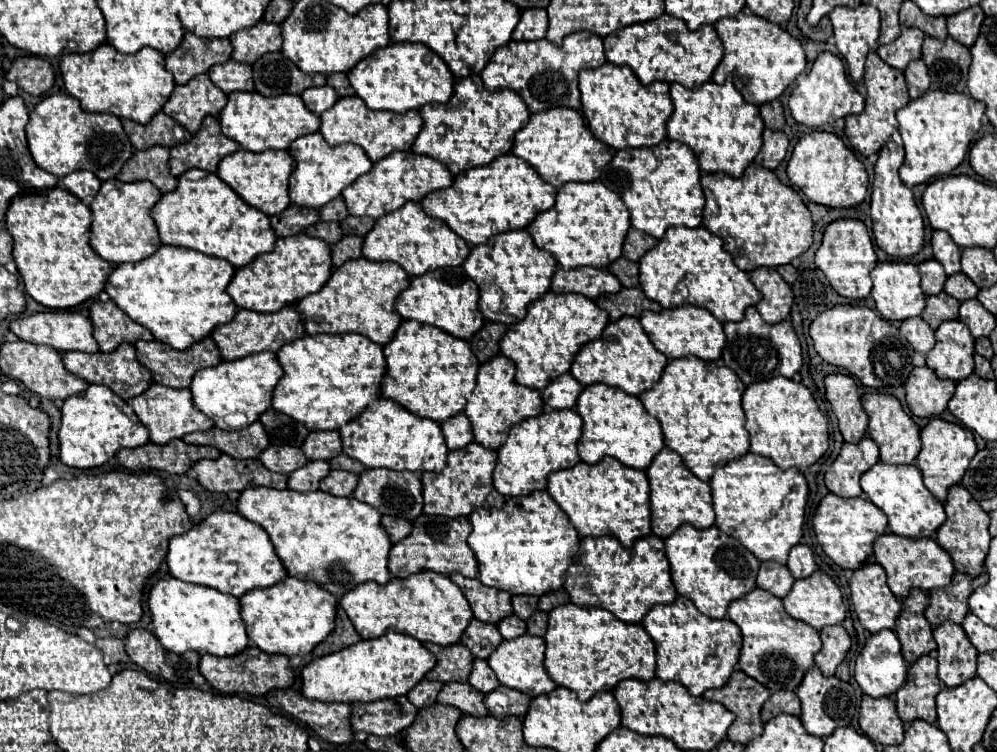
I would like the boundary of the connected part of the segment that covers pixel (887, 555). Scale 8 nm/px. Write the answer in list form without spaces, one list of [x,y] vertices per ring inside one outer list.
[[[897,534],[879,536],[875,542],[875,560],[887,572],[887,584],[897,598],[907,598],[911,588],[919,588],[923,592],[931,592],[935,588],[945,588],[951,584],[951,576],[955,574],[951,556],[933,540],[933,538],[903,538]]]

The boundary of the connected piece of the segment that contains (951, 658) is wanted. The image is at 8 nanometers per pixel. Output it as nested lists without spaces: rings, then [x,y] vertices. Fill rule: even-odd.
[[[945,622],[933,628],[937,642],[937,660],[939,660],[939,678],[947,688],[955,688],[965,680],[975,678],[977,670],[977,650],[969,642],[967,634],[959,624]]]

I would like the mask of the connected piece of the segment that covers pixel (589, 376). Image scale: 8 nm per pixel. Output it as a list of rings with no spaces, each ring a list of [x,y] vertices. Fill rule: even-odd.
[[[623,316],[621,320],[609,324],[599,340],[593,340],[579,350],[571,366],[571,374],[583,386],[601,382],[607,386],[621,388],[631,396],[639,396],[653,388],[653,384],[661,378],[661,372],[667,366],[667,362],[667,356],[653,348],[653,344],[649,342],[641,322],[633,316]]]

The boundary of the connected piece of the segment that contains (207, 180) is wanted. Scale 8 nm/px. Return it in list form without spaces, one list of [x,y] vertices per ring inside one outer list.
[[[187,170],[179,176],[177,190],[161,196],[153,208],[153,218],[163,244],[217,256],[231,262],[235,268],[247,266],[259,254],[271,252],[277,240],[267,214],[243,202],[217,174],[203,170]]]

